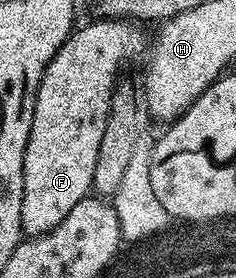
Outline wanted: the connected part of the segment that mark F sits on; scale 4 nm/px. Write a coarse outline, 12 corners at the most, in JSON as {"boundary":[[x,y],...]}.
{"boundary":[[132,20],[73,29],[40,81],[21,231],[89,197]]}

